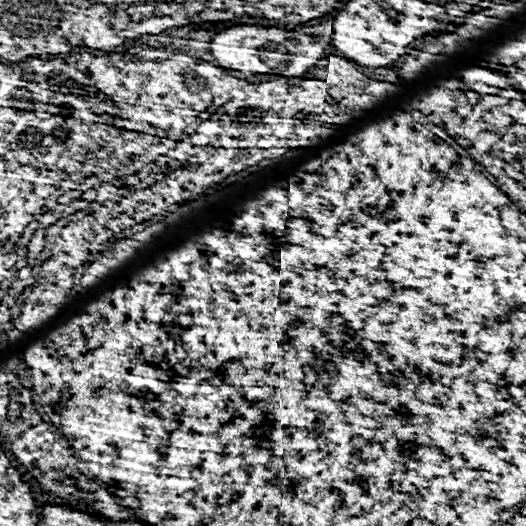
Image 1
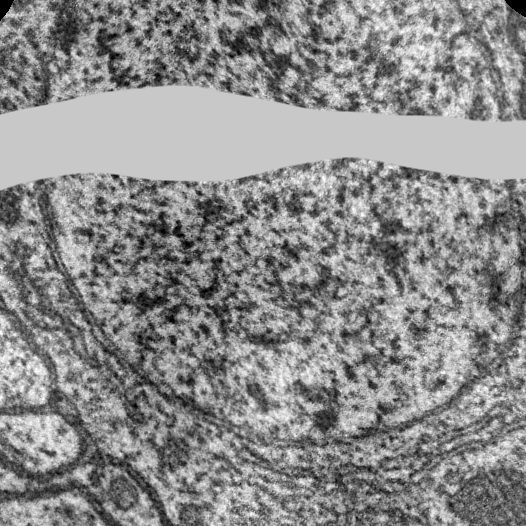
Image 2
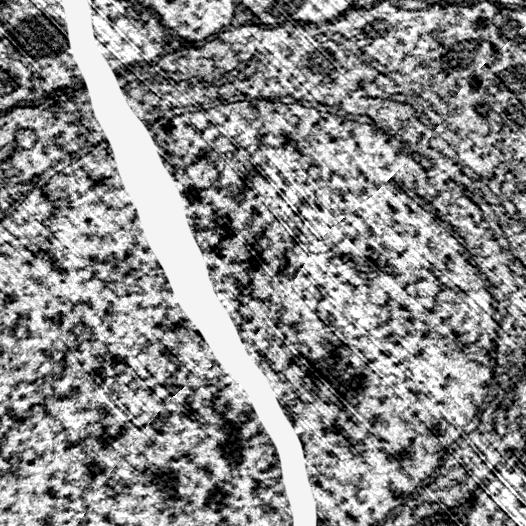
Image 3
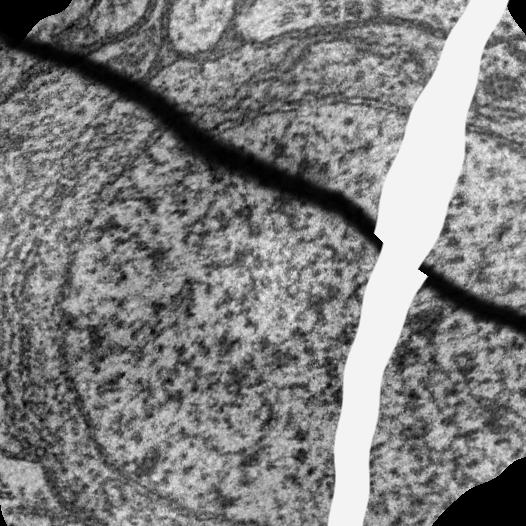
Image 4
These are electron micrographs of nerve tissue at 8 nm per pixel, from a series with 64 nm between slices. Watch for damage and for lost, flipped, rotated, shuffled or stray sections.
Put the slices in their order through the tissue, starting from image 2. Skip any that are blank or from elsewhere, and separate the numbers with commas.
2, 4, 1, 3

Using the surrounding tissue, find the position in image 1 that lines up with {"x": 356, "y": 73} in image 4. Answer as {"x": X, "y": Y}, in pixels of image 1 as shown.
{"x": 442, "y": 104}

